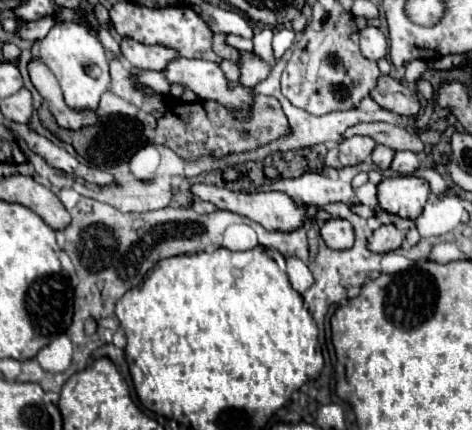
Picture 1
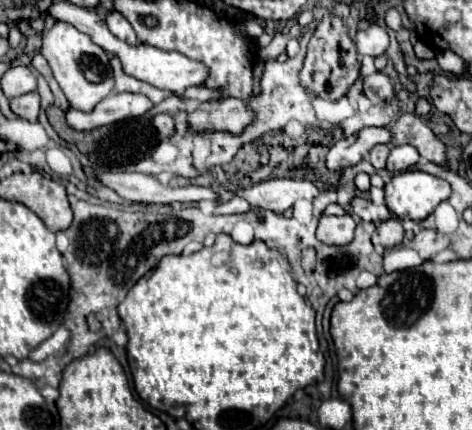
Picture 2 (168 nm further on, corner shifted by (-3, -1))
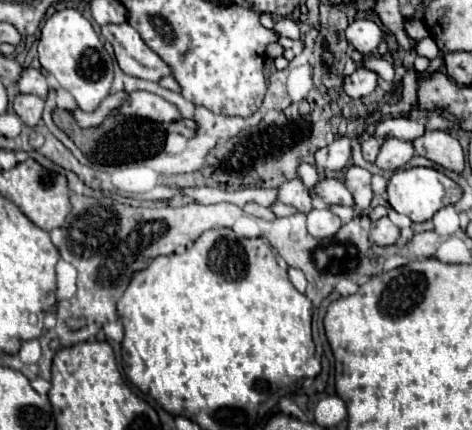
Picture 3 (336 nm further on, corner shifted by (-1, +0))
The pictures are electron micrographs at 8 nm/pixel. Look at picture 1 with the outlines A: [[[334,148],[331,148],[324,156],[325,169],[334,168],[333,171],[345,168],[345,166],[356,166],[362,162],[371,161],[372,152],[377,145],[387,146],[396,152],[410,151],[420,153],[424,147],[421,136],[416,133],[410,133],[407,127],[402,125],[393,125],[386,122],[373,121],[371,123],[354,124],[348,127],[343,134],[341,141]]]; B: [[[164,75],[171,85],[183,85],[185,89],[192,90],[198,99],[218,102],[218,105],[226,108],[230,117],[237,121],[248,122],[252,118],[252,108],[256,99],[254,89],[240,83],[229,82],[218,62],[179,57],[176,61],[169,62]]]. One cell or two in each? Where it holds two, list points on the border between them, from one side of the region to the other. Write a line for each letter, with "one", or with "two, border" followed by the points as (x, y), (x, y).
A: two, border (343, 138), (352, 135), (368, 135), (378, 144)
B: one

